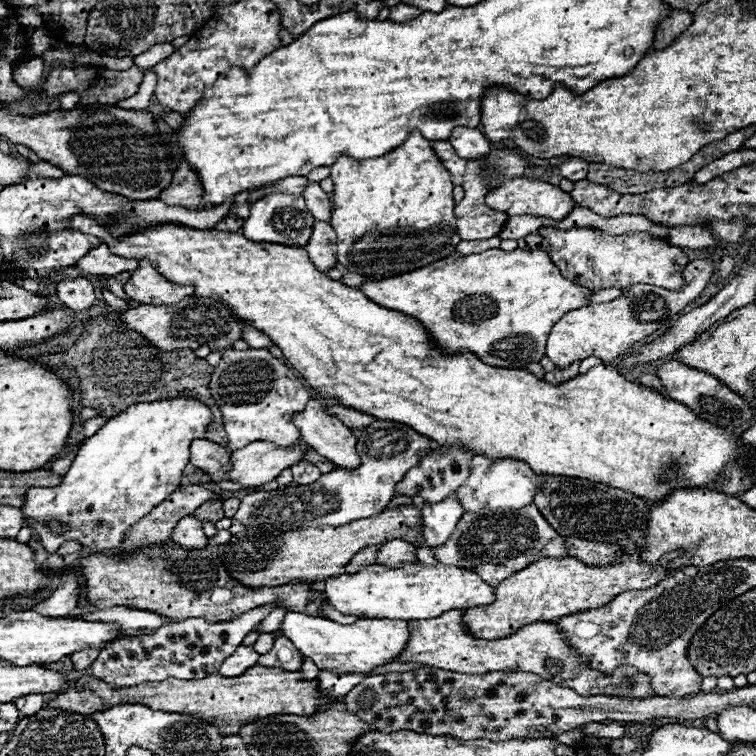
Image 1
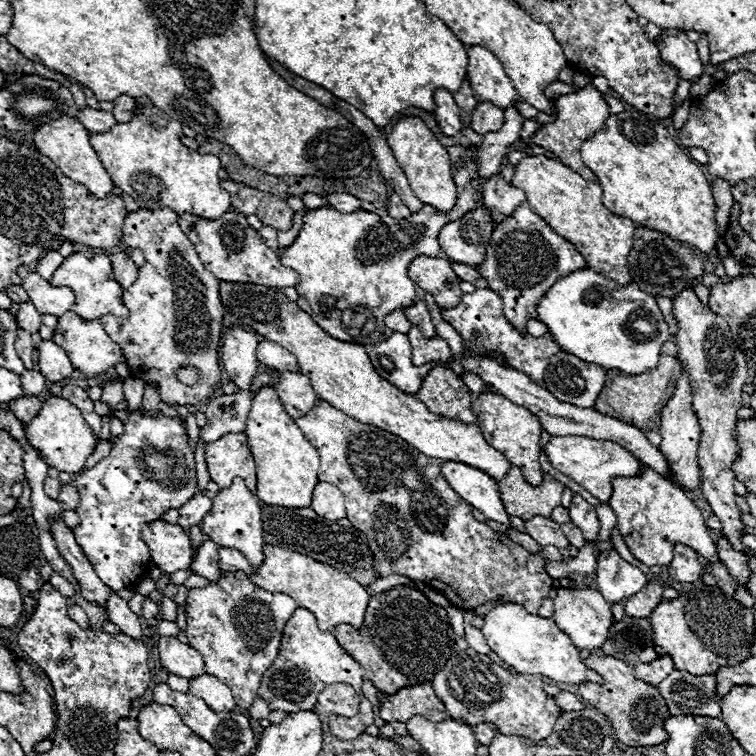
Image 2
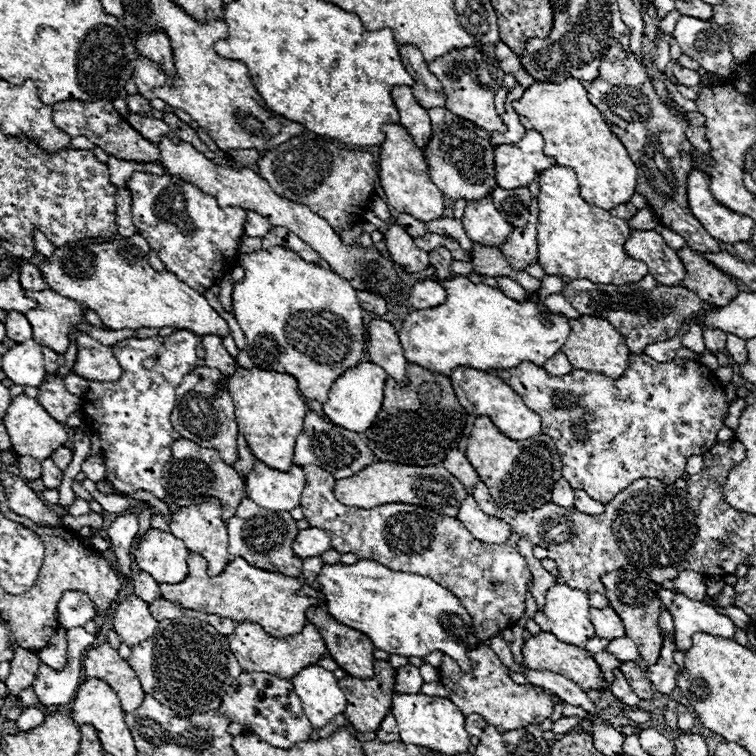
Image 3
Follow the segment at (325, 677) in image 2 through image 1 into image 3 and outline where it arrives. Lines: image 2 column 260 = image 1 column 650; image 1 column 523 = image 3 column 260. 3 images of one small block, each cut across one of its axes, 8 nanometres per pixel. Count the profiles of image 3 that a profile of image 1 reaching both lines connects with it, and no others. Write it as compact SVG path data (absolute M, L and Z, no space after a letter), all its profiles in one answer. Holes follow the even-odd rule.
M238 624L236 630L228 636L228 646L232 648L232 654L236 656L240 668L244 672L268 672L280 678L292 678L296 676L302 668L316 664L324 654L326 654L326 644L316 630L316 626L306 624L306 628L300 634L288 636L288 638L272 638L258 624Z

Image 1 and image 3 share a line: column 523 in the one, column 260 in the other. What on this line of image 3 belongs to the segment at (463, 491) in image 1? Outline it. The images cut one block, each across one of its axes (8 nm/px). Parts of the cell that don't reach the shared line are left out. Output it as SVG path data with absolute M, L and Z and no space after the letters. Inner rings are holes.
M256 462L254 470L242 478L246 498L266 510L292 510L300 506L300 496L306 486L306 478L300 466L292 464L288 472L278 472L262 462Z

